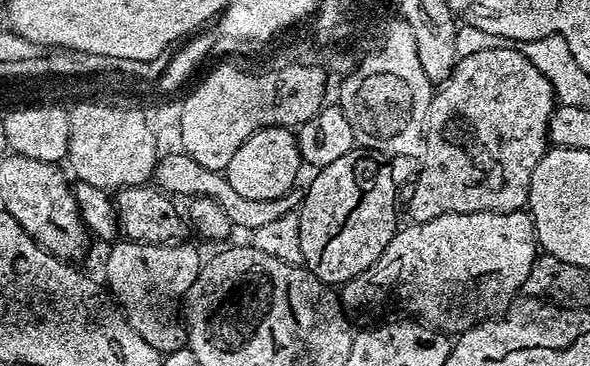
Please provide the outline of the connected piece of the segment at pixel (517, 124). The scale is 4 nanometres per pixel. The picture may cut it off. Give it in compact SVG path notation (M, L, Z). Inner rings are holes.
M496 45L485 48L481 53L473 53L473 57L459 59L450 77L432 94L429 113L427 114L427 125L423 128L423 145L421 148L423 164L419 167L419 176L415 179L415 188L411 191L411 200L407 203L407 211L412 215L410 218L414 222L424 223L425 221L433 221L433 217L441 217L449 213L522 211L527 207L533 169L537 169L541 157L549 150L547 130L549 129L551 113L557 106L557 100L555 90L551 87L550 81L537 69L537 65L533 65L530 54L523 52L522 55L518 49L520 50L515 45Z

